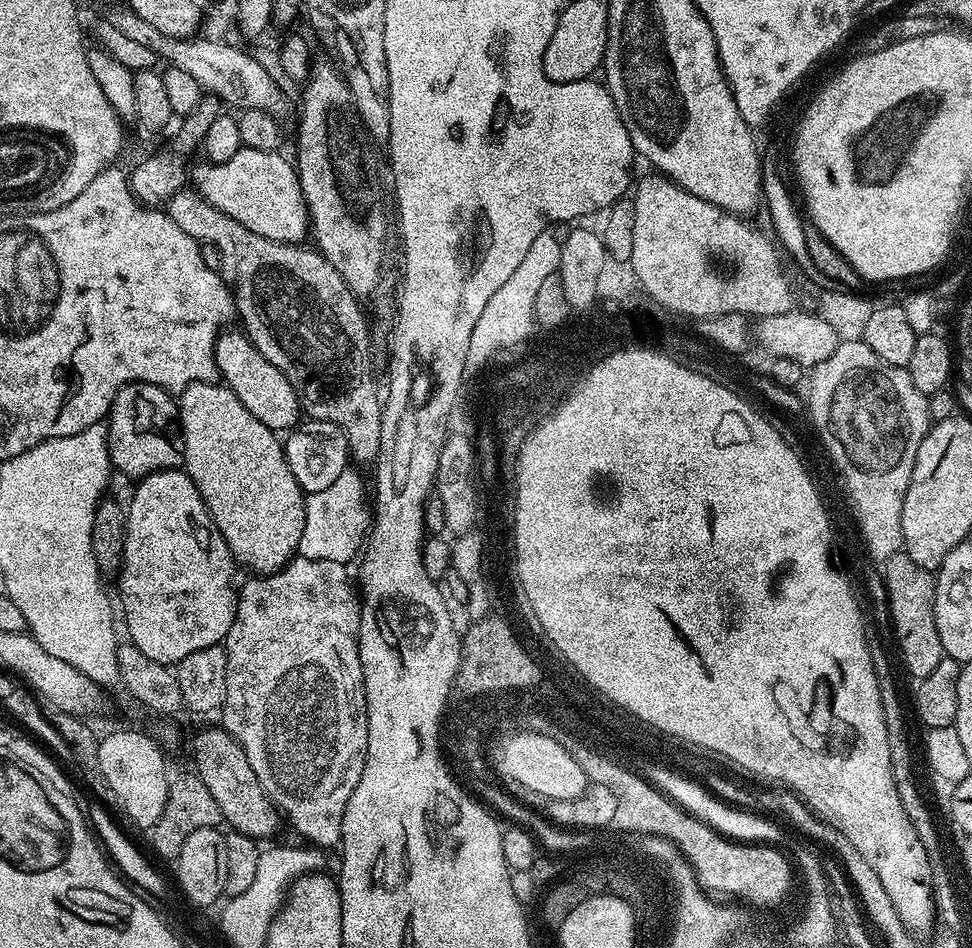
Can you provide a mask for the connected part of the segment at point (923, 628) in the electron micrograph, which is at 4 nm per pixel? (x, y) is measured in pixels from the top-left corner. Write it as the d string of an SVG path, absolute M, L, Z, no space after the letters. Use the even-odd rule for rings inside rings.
M907 554L891 556L883 561L884 588L888 591L888 612L892 615L892 628L900 643L900 656L908 667L908 672L917 681L926 678L934 666L944 657L942 638L938 638L938 626L934 618L936 601L936 578L929 569L918 566L914 558Z

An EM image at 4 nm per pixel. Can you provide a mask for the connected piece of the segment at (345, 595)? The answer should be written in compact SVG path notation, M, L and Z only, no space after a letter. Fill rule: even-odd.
M297 555L285 568L273 572L270 576L257 575L256 580L248 580L238 588L236 601L236 617L225 634L222 647L226 654L226 698L222 709L222 726L238 741L242 750L246 750L246 758L250 758L250 767L262 786L269 800L280 809L283 819L292 823L292 828L300 836L305 836L309 845L321 850L329 850L341 843L342 818L346 810L346 802L350 802L350 794L354 794L354 786L358 786L358 778L362 778L362 770L366 762L368 749L368 711L364 697L364 675L360 661L360 606L361 597L354 587L354 580L348 577L347 567L333 560L311 560Z

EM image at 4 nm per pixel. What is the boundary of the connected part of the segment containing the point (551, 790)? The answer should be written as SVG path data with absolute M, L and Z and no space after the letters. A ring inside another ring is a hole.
M513 731L501 735L496 749L492 752L491 763L512 784L521 784L538 794L546 794L546 798L562 798L573 800L583 796L590 787L588 773L562 745L550 736L542 733Z

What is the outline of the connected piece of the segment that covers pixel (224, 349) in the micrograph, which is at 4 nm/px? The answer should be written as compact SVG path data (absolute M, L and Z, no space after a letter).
M232 330L221 331L220 337L216 339L216 370L219 379L227 384L228 389L234 394L238 394L238 402L242 402L242 406L246 406L246 410L250 410L250 414L254 414L254 418L258 418L258 422L262 422L273 432L284 434L295 428L302 420L300 396L286 378L286 374L282 374L282 370L278 366L274 366L274 362L267 360L243 331L228 331Z

